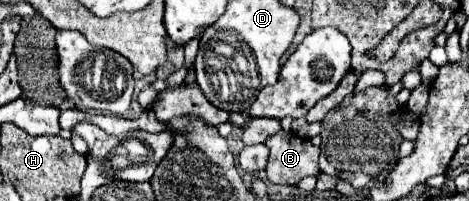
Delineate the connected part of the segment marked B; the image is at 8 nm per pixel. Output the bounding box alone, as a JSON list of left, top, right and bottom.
[266,131,320,185]

